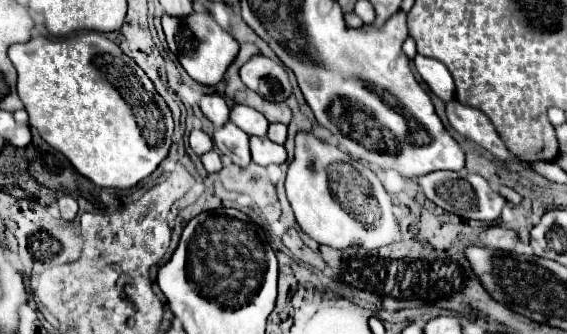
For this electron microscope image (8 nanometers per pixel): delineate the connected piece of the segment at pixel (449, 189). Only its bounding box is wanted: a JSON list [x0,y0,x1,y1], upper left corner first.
[417,171,505,221]

